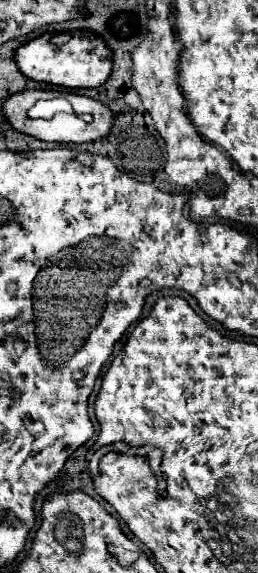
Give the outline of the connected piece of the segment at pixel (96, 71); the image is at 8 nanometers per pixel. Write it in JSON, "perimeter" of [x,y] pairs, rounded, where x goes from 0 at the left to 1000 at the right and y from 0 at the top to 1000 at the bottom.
{"perimeter":[[[271,54],[271,68],[248,79],[209,79],[194,61],[163,61],[78,82],[62,92],[62,113],[93,131],[132,141],[171,141],[240,152],[388,152],[419,141],[442,113],[442,92],[411,72],[357,54]]]}

